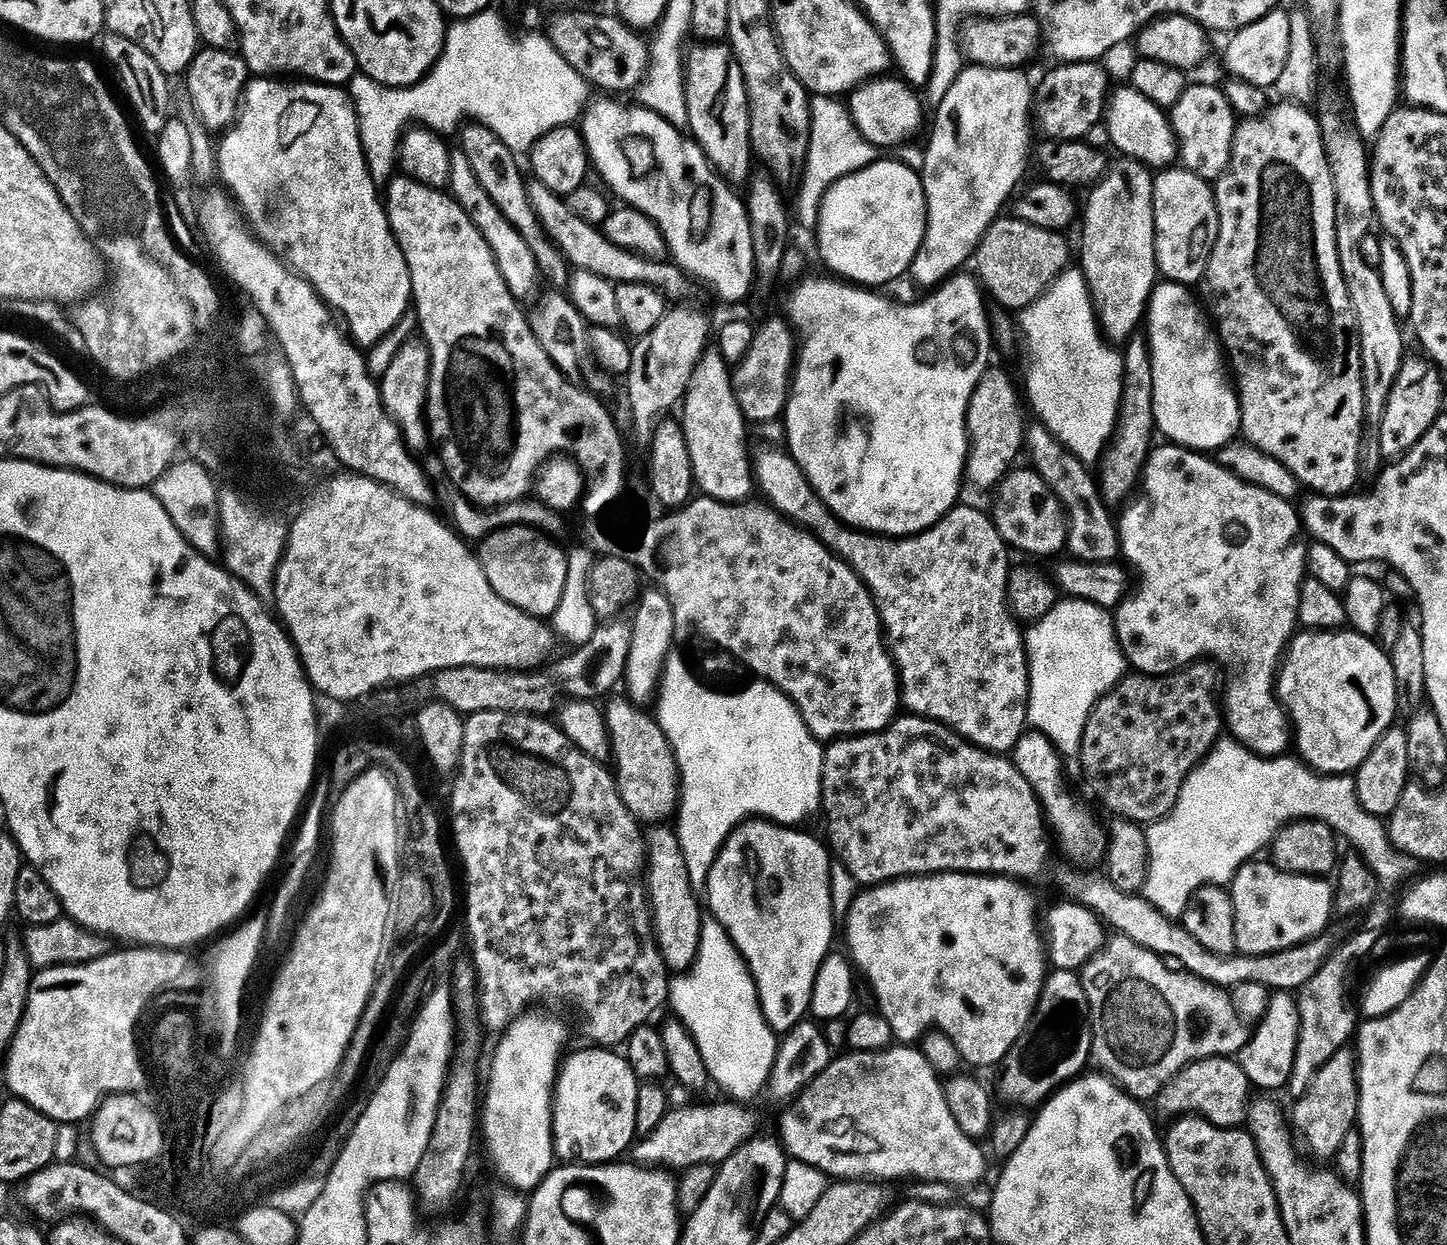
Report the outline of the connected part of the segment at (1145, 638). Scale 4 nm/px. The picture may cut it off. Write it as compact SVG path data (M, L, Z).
M1164 442L1161 445L1161 448L1156 446L1149 451L1142 473L1142 487L1131 497L1130 503L1123 509L1125 512L1121 514L1120 520L1118 516L1120 548L1124 551L1125 556L1123 559L1127 561L1130 568L1130 563L1132 563L1133 569L1131 568L1131 571L1134 576L1134 571L1136 571L1136 576L1140 581L1137 582L1136 589L1133 592L1131 589L1114 609L1116 640L1120 644L1120 649L1124 652L1125 661L1131 667L1133 664L1136 667L1133 669L1140 674L1159 673L1161 671L1160 664L1168 664L1171 660L1177 660L1180 663L1177 665L1188 666L1201 658L1211 658L1213 661L1221 660L1222 663L1236 668L1232 672L1232 681L1228 684L1228 693L1222 696L1222 716L1226 721L1227 731L1229 728L1232 731L1229 733L1239 740L1248 751L1255 752L1257 757L1275 758L1283 756L1289 751L1288 748L1293 743L1294 733L1288 714L1280 704L1280 697L1276 694L1276 681L1278 669L1287 653L1288 645L1292 643L1292 637L1297 635L1298 632L1296 624L1298 625L1300 615L1302 584L1299 584L1292 576L1284 576L1281 580L1276 579L1280 576L1280 563L1287 558L1288 551L1296 544L1296 531L1301 531L1302 528L1301 517L1298 515L1297 509L1295 512L1291 508L1293 505L1289 501L1283 500L1280 496L1275 496L1272 492L1267 492L1265 488L1259 488L1256 484L1248 483L1241 476L1236 476L1232 469L1225 468L1211 455L1190 448L1182 448L1179 444L1171 442Z

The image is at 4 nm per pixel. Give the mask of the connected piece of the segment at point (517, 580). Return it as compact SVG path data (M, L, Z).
M505 526L483 537L484 545L478 548L478 559L484 567L490 586L507 604L532 606L528 604L549 604L555 606L563 596L566 586L568 558L565 549L560 549L559 543L553 542L547 535L541 534L535 528L525 526Z

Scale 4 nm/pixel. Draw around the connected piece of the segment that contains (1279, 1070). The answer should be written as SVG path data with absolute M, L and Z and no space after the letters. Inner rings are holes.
M1280 990L1267 1001L1268 1009L1264 1012L1264 1021L1249 1035L1248 1041L1238 1053L1238 1063L1241 1070L1248 1075L1253 1085L1258 1084L1262 1088L1281 1088L1287 1085L1292 1077L1294 1062L1296 1061L1296 1047L1300 1041L1300 1006L1297 997L1291 991Z

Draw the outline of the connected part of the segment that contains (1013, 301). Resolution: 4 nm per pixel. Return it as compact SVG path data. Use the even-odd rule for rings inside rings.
M1006 216L995 220L981 239L974 255L975 275L1006 310L1028 308L1032 303L1033 307L1069 267L1068 244L1061 233L1046 230L1039 223Z

